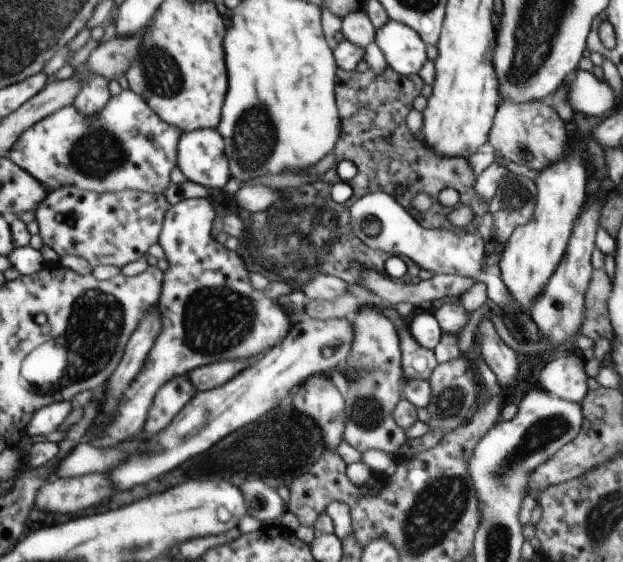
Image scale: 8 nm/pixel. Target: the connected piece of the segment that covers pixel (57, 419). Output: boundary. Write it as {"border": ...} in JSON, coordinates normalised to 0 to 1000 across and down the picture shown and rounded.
{"border":[[[116,714],[93,715],[71,724],[55,738],[55,746],[48,751],[47,774],[74,776],[93,767],[96,756],[112,742],[117,730]]]}

